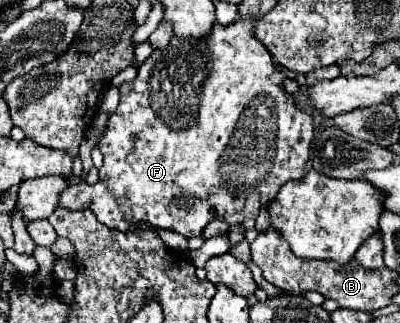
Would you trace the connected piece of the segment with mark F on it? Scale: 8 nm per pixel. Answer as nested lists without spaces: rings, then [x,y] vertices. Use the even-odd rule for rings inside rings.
[[[241,18],[229,26],[221,26],[221,24],[213,24],[211,32],[195,42],[191,42],[189,38],[179,38],[179,36],[171,36],[169,44],[165,48],[155,48],[153,54],[139,66],[137,70],[137,78],[131,82],[121,84],[121,102],[115,114],[109,116],[107,122],[107,130],[99,140],[99,148],[103,152],[103,166],[99,170],[99,180],[97,184],[75,184],[69,186],[63,194],[61,194],[61,206],[69,208],[69,210],[85,210],[89,208],[99,222],[103,222],[109,228],[117,228],[121,232],[125,232],[131,224],[141,224],[147,222],[155,228],[165,228],[165,230],[173,230],[179,232],[185,238],[193,238],[193,236],[201,236],[201,232],[205,230],[205,226],[213,220],[223,220],[229,226],[235,224],[243,224],[245,228],[253,228],[255,226],[255,218],[259,216],[259,210],[263,204],[269,204],[271,200],[275,200],[279,188],[287,182],[287,180],[297,180],[305,174],[305,164],[309,160],[311,154],[311,144],[315,138],[315,124],[311,114],[307,114],[305,110],[297,108],[295,100],[291,94],[285,92],[283,88],[283,80],[285,74],[281,70],[275,68],[271,54],[267,52],[267,48],[255,38],[255,22],[257,18]]]

